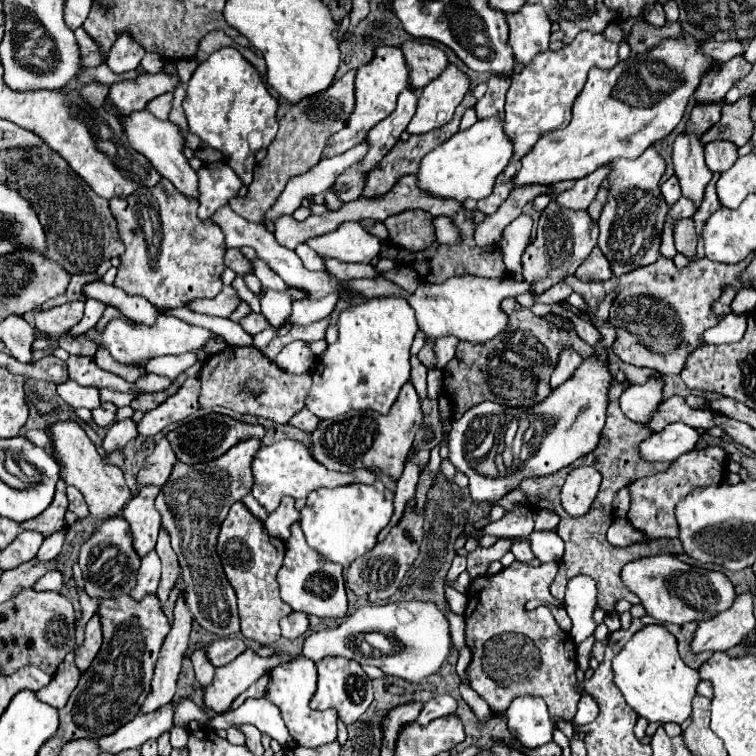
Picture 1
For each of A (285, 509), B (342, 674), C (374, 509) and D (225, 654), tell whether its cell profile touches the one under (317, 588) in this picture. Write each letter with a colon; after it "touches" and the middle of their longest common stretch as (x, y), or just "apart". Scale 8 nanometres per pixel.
A: touches (290, 530)
B: apart
C: touches (317, 550)
D: apart

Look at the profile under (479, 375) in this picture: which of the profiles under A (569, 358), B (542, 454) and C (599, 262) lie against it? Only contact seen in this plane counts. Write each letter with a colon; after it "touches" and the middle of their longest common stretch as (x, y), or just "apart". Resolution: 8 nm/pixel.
A: touches (557, 361)
B: touches (503, 405)
C: apart

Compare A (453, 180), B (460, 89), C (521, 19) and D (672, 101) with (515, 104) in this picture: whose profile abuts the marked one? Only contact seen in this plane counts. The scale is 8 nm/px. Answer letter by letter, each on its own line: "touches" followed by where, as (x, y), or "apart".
A: touches (508, 138)
B: apart
C: touches (536, 55)
D: touches (572, 106)

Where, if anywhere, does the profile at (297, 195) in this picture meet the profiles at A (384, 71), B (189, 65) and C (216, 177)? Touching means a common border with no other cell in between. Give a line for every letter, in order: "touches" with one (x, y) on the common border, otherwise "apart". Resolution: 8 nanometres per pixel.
A: touches (344, 151)
B: apart
C: apart

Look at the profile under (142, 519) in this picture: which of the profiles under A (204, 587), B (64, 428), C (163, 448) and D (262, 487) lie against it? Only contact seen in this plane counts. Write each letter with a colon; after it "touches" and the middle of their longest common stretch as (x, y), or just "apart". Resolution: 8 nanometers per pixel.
A: touches (156, 507)
B: touches (125, 505)
C: touches (150, 484)
D: apart

